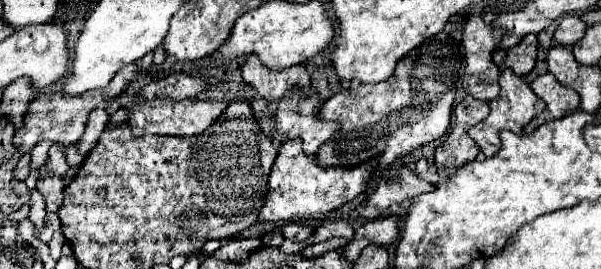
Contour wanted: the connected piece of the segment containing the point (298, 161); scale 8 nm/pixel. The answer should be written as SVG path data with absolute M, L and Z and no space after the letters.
M286 141L280 147L278 157L272 165L272 171L268 177L268 193L266 193L266 201L260 209L258 221L278 223L278 221L320 219L326 213L342 207L344 203L352 201L354 197L358 197L366 189L366 183L368 183L374 167L376 167L376 161L368 161L368 163L364 163L360 167L352 167L352 169L342 169L342 167L322 169L314 163L314 157L306 157L302 153L302 145L298 145L298 141Z

